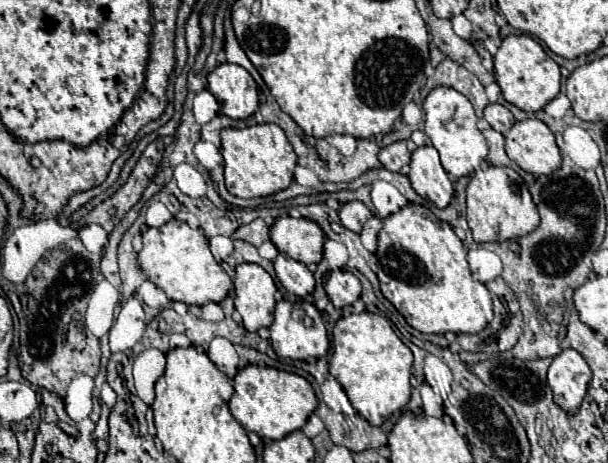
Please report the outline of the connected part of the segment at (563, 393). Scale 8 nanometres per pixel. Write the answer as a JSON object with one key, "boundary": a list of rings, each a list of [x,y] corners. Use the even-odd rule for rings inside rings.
{"boundary":[[[573,348],[563,350],[549,366],[549,386],[553,390],[553,400],[569,414],[575,414],[587,392],[589,378],[591,370],[583,356]]]}

